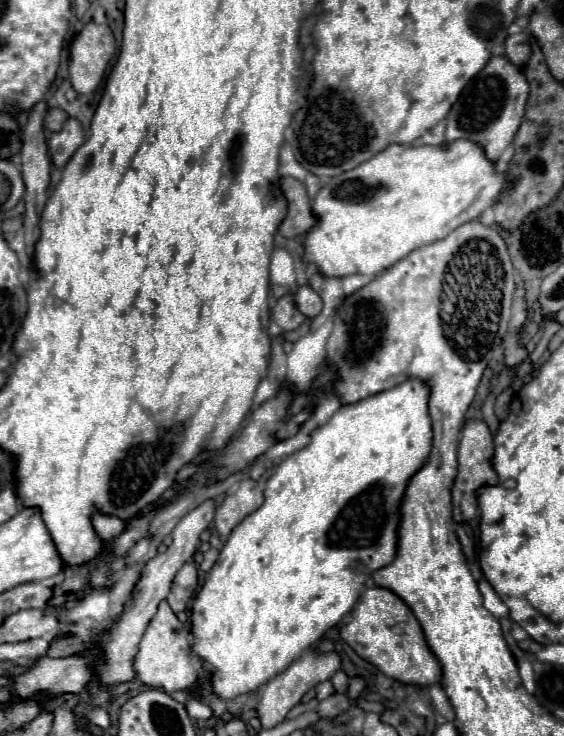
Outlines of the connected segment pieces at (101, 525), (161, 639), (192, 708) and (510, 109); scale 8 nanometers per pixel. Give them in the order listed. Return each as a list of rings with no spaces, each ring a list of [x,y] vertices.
[[[94,514],[94,528],[96,528],[96,534],[102,538],[102,540],[112,540],[116,534],[120,534],[124,530],[124,520],[120,518],[112,518],[112,516],[104,516],[104,514]]]
[[[160,602],[156,616],[150,620],[142,640],[138,654],[134,658],[134,670],[140,682],[152,688],[164,688],[166,692],[186,690],[196,682],[196,670],[192,666],[192,654],[190,654],[190,642],[188,632],[182,628],[182,622],[176,618],[168,602]]]
[[[197,700],[188,701],[185,707],[192,719],[208,719],[213,715],[210,707]]]
[[[492,56],[488,60],[488,64],[484,66],[484,70],[480,74],[476,74],[476,78],[472,78],[470,86],[466,86],[466,90],[460,94],[458,102],[452,106],[452,110],[446,114],[444,120],[440,120],[432,130],[428,132],[442,132],[444,142],[454,142],[458,138],[468,138],[472,142],[476,142],[478,146],[484,148],[484,154],[490,158],[490,162],[498,162],[498,158],[502,156],[502,152],[512,144],[514,134],[518,132],[518,126],[524,118],[524,106],[528,100],[528,82],[524,78],[524,74],[520,72],[518,66],[512,66],[504,56]]]

